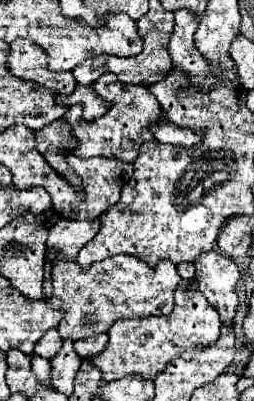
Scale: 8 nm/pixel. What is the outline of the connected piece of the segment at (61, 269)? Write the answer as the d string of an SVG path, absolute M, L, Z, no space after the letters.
M113 256L95 262L83 272L75 262L65 258L57 260L51 272L53 296L49 304L53 310L63 310L65 316L57 326L63 340L83 340L93 334L107 332L117 320L147 318L147 316L169 316L173 312L173 290L181 282L177 266L169 260L159 262L153 270L135 256Z

